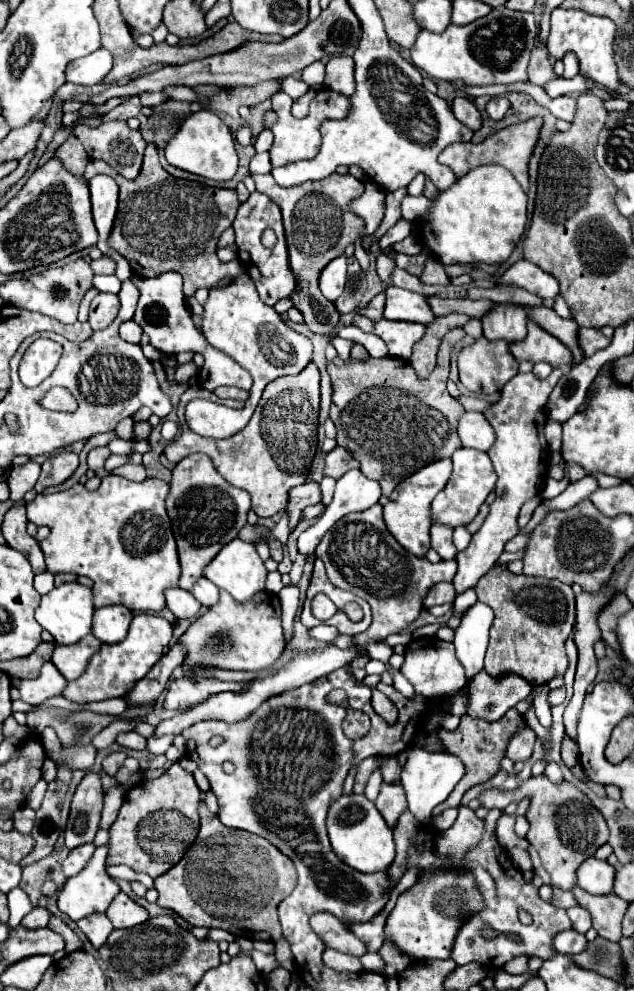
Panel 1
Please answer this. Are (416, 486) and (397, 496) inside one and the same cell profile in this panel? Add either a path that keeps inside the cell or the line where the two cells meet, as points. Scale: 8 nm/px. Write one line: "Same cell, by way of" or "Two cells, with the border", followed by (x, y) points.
Same cell, by way of (409, 494)

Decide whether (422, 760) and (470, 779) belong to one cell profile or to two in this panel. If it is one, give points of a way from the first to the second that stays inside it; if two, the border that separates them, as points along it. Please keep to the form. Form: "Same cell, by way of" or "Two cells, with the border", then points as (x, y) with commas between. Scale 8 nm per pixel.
Two cells, with the border (432, 816), (435, 807), (438, 807), (449, 797), (457, 783), (461, 781), (466, 773), (463, 761), (456, 755), (451, 755), (444, 750)

